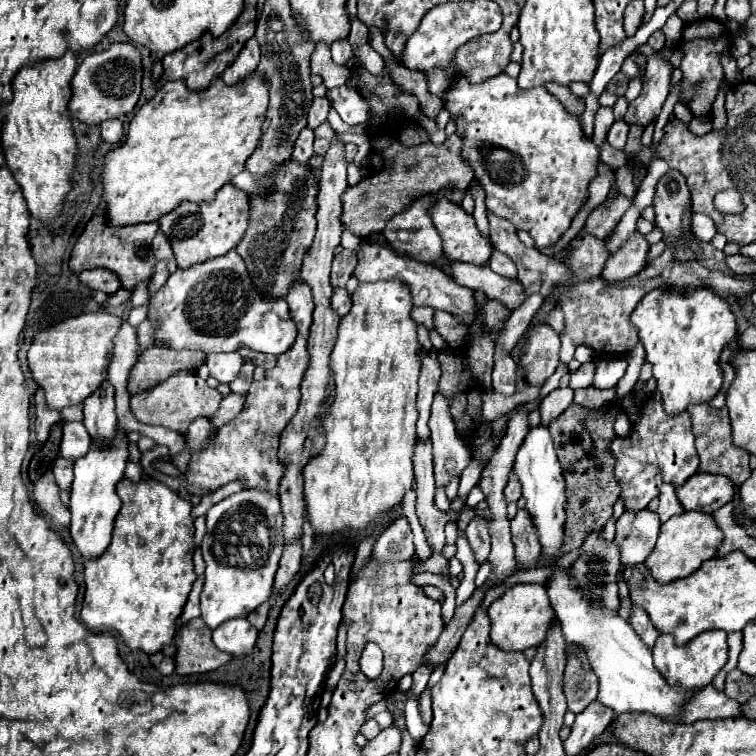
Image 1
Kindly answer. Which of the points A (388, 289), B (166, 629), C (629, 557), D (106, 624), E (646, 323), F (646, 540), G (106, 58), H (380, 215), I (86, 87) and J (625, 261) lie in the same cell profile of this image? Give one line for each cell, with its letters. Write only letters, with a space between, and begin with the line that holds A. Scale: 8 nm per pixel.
A
B D
C F
E
G I
H
J

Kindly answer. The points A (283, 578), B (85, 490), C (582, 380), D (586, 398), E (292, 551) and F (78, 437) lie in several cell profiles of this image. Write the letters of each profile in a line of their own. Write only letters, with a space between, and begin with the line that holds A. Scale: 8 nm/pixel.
A E
B
C
D
F

